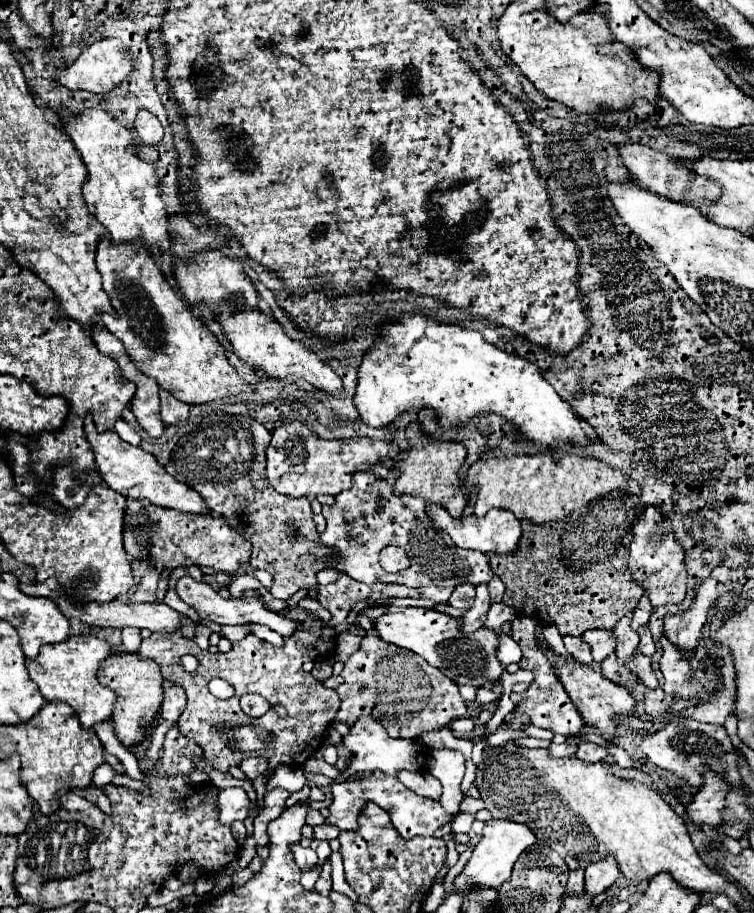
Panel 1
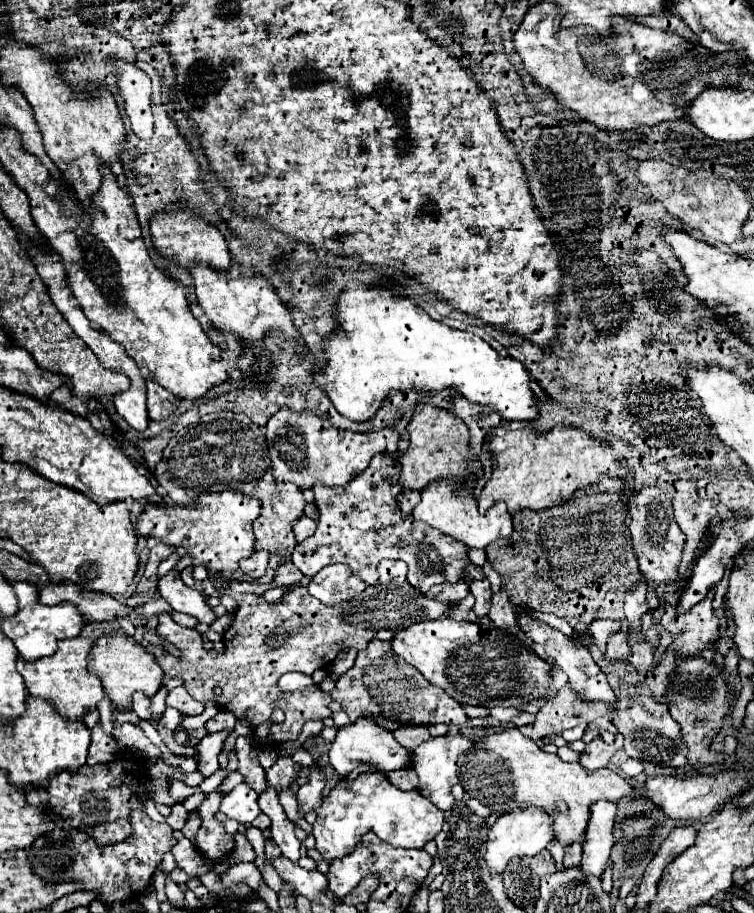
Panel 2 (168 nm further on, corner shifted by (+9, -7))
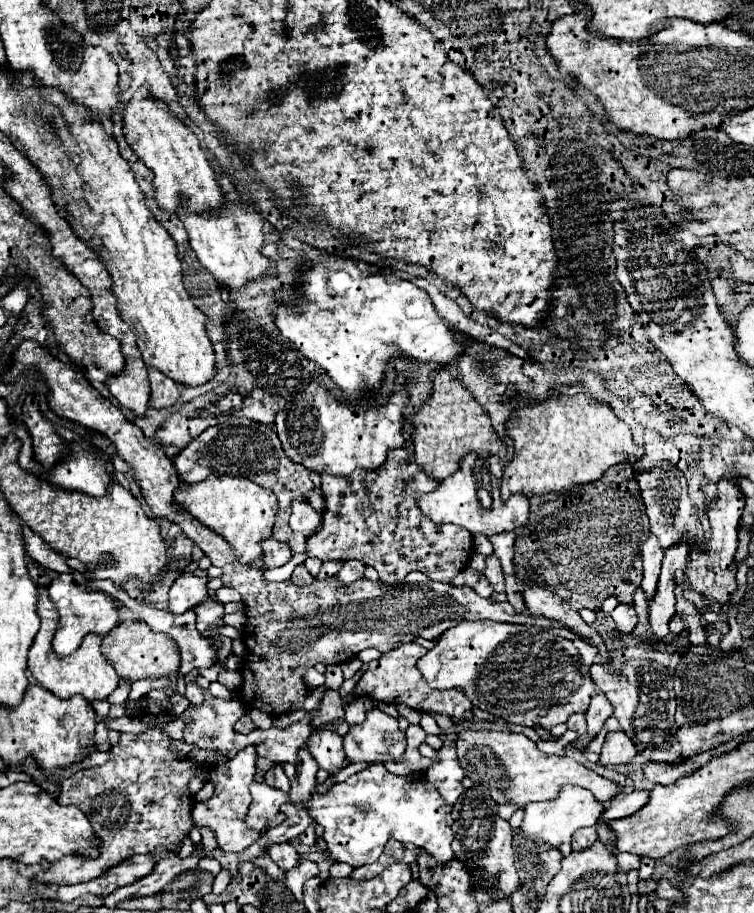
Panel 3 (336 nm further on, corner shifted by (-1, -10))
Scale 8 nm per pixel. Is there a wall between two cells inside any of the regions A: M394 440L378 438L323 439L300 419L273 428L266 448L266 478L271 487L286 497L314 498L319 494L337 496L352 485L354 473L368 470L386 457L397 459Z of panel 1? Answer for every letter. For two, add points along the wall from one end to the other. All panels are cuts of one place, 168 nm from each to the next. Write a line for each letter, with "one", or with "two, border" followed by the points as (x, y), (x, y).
A: one

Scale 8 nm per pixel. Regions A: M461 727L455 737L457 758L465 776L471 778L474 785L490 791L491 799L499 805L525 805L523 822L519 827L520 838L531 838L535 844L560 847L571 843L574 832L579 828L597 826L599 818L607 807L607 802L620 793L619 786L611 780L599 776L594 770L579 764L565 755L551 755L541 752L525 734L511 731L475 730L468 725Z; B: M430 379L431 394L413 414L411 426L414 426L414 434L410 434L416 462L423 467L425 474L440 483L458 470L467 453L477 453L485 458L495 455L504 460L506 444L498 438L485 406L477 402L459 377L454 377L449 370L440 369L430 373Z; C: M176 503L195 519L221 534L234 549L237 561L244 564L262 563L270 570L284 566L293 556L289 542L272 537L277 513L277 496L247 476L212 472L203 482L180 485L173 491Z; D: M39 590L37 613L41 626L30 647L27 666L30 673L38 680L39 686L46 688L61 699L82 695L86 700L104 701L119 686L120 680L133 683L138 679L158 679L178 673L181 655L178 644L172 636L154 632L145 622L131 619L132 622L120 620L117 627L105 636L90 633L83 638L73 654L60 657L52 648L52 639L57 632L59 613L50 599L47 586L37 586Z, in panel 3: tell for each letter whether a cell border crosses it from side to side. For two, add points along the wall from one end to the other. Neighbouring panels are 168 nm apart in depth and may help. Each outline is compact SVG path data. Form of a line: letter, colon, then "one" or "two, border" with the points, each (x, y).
A: two, border (605, 804), (584, 787), (566, 784), (551, 799), (529, 801), (525, 805)
B: one
C: two, border (271, 537), (267, 537), (261, 543), (261, 562)
D: two, border (103, 636), (100, 651), (121, 678)

